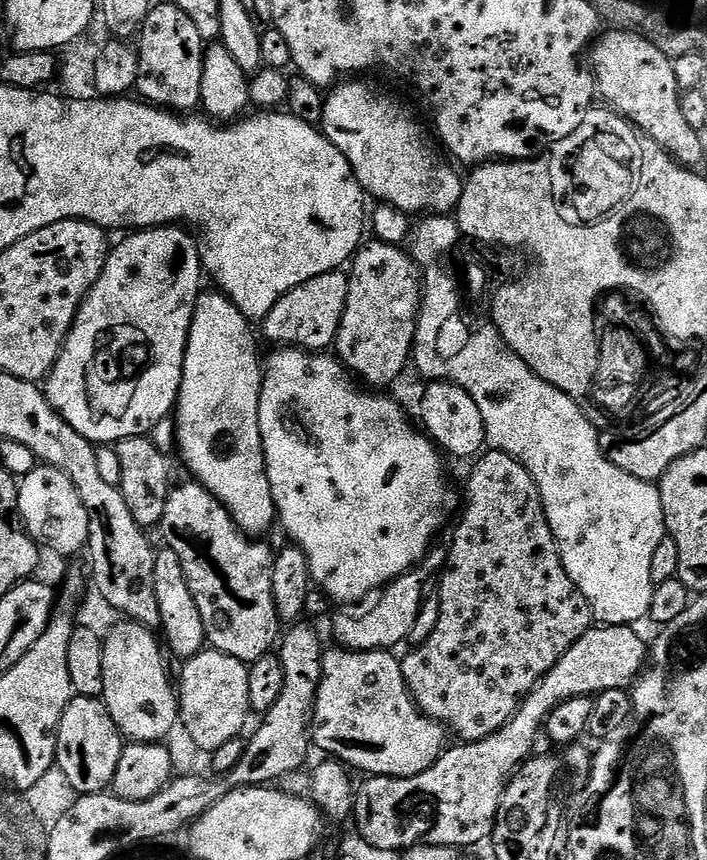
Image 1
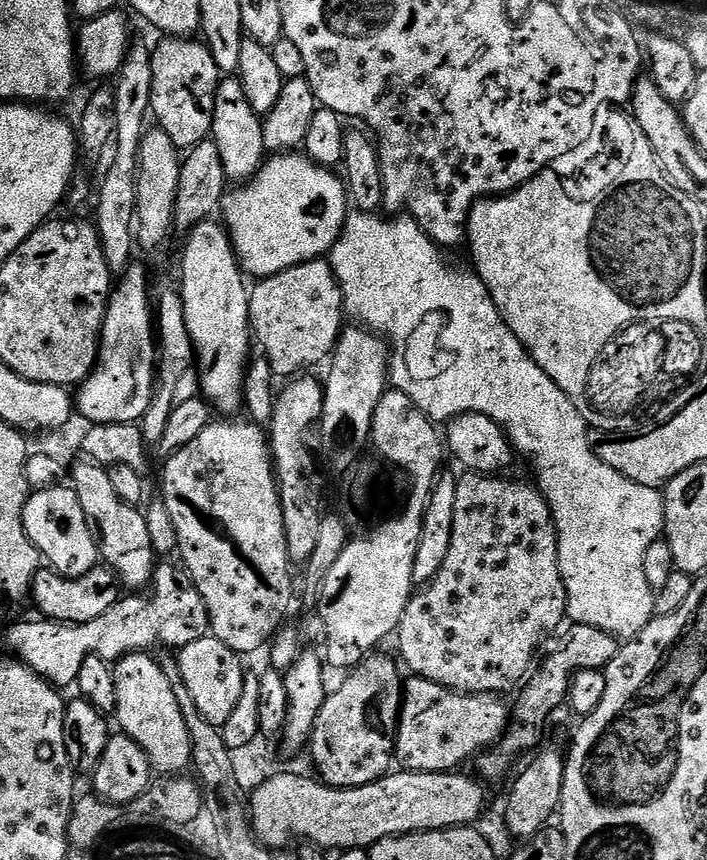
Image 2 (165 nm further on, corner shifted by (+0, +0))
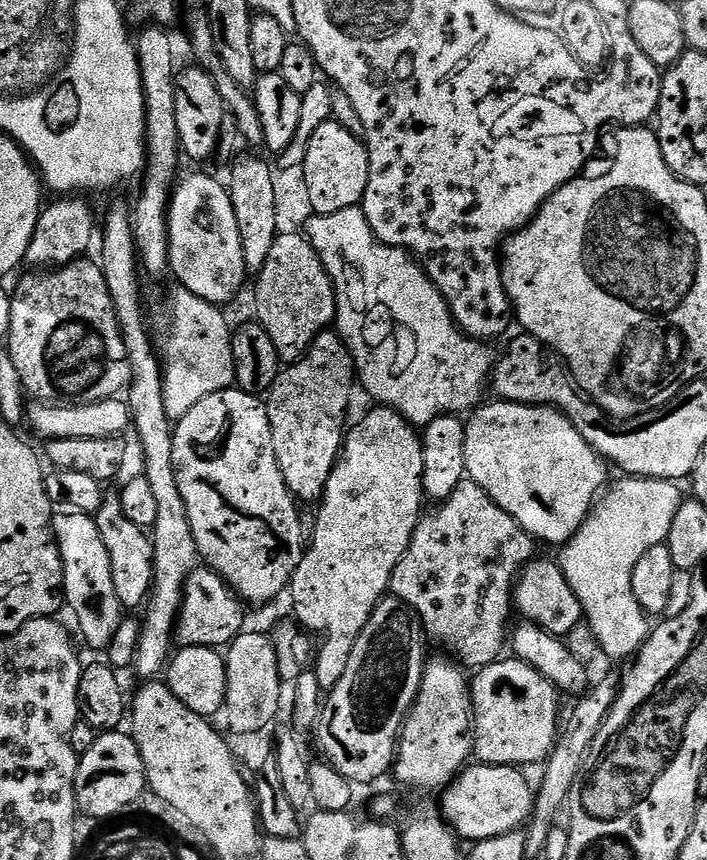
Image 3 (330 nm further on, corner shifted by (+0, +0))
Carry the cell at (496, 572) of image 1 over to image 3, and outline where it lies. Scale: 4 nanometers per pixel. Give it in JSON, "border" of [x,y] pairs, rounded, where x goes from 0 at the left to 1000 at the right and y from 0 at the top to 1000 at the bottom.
{"border":[[[661,556],[636,574],[636,579],[631,579],[621,588],[612,591],[617,592],[611,597],[607,594],[604,598],[595,599],[594,610],[588,613],[580,626],[580,635],[574,640],[574,644],[569,644],[569,649],[554,669],[553,687],[588,708],[588,713],[594,715],[594,721],[600,724],[600,734],[607,745],[618,744],[620,748],[629,749],[636,757],[646,758],[652,763],[649,766],[658,773],[670,772],[670,776],[679,777],[687,772],[696,772],[700,767],[709,766],[711,758],[707,757],[716,753],[716,745],[721,740],[719,720],[724,716],[724,709],[727,714],[727,676],[743,656],[754,650],[752,633],[755,634],[755,626],[748,619],[741,617],[741,614],[727,601],[716,598],[716,593],[710,593],[710,588],[704,588],[704,584],[699,584],[693,579],[693,574],[687,574],[687,570],[682,570],[682,565],[676,565]]]}

